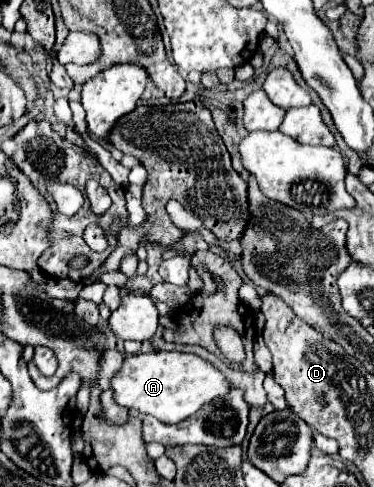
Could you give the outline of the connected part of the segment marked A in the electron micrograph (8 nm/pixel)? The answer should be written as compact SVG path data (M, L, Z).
M152 352L126 356L122 368L112 376L114 402L128 410L152 414L164 424L178 424L206 402L228 394L230 384L222 374L196 354L184 352Z

